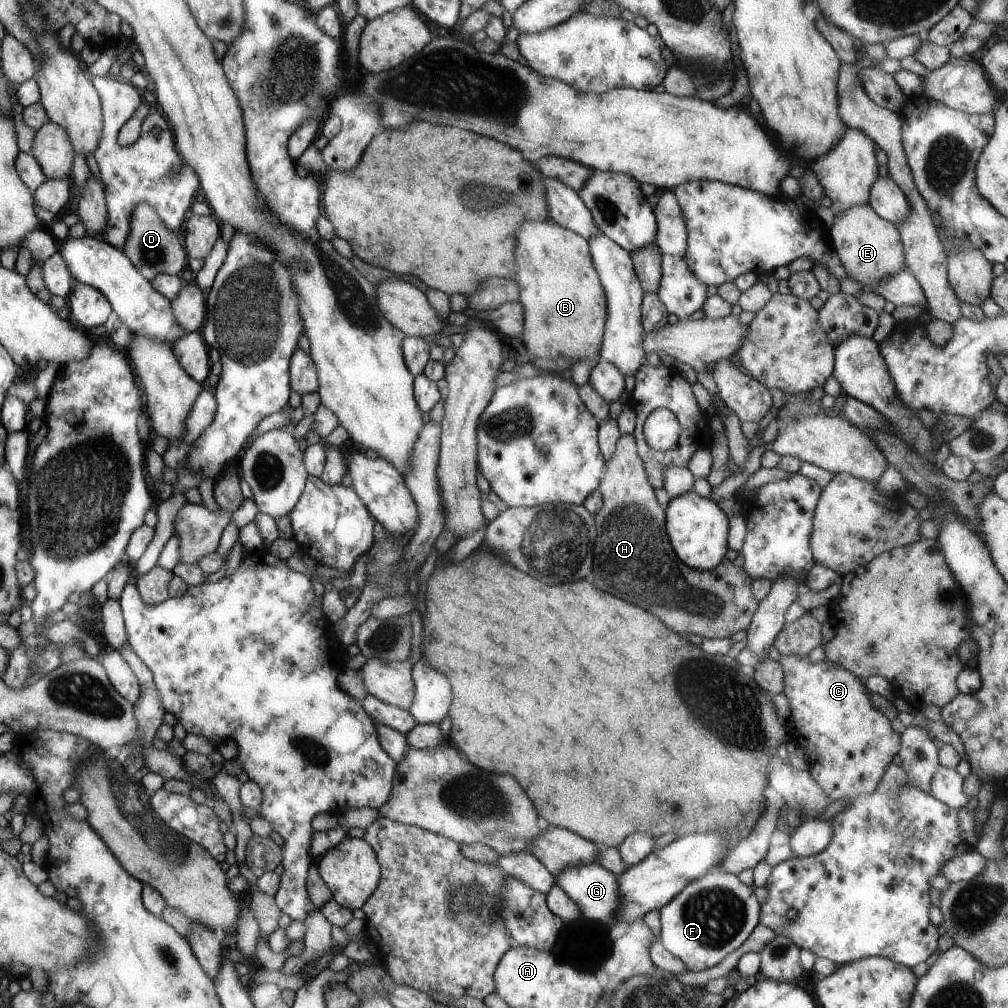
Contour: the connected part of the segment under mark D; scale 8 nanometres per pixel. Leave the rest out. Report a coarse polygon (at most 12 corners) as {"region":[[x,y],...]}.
{"region":[[149,202],[132,209],[123,253],[147,279],[181,275],[182,233]]}

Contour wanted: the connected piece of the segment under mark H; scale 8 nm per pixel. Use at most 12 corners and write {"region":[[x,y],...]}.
{"region":[[634,435],[594,514],[594,586],[678,634],[731,638],[759,605],[744,567],[690,568]]}

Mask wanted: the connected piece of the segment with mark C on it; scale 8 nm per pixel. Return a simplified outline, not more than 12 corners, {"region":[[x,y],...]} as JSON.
{"region":[[781,655],[788,740],[835,800],[871,795],[901,736],[853,672]]}

